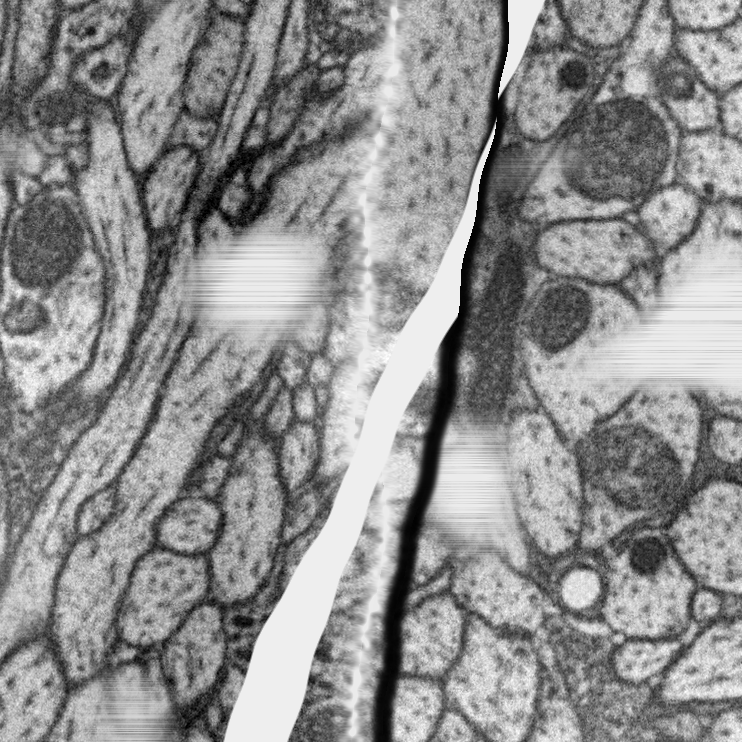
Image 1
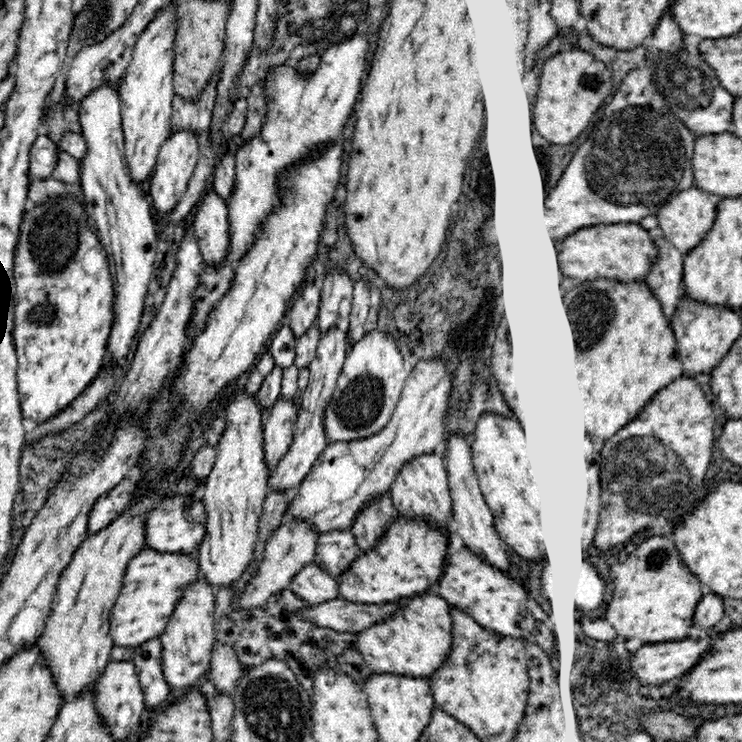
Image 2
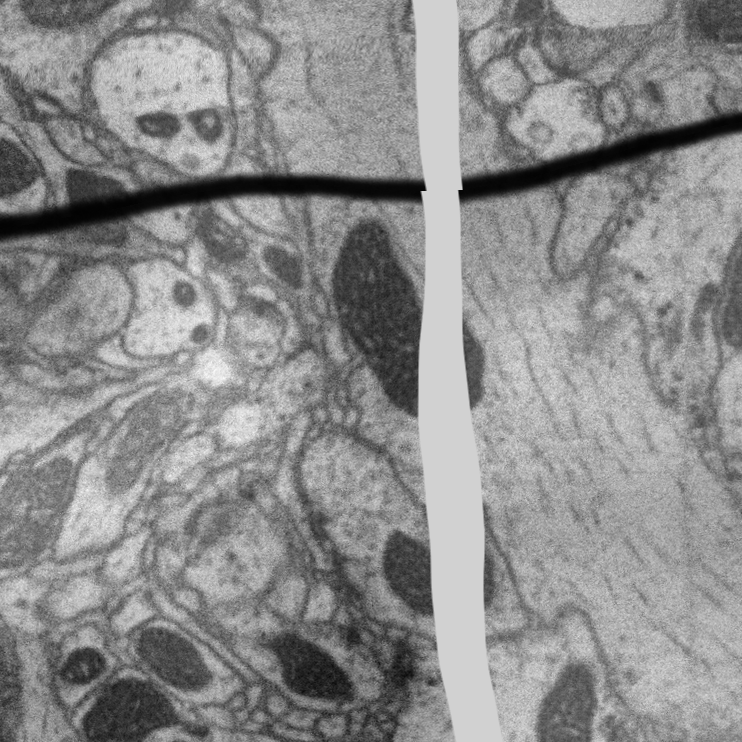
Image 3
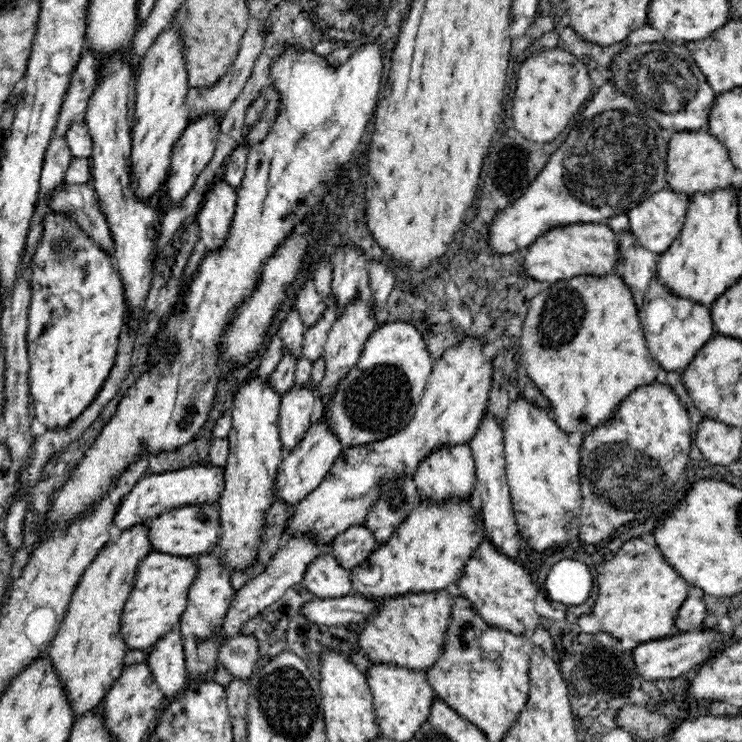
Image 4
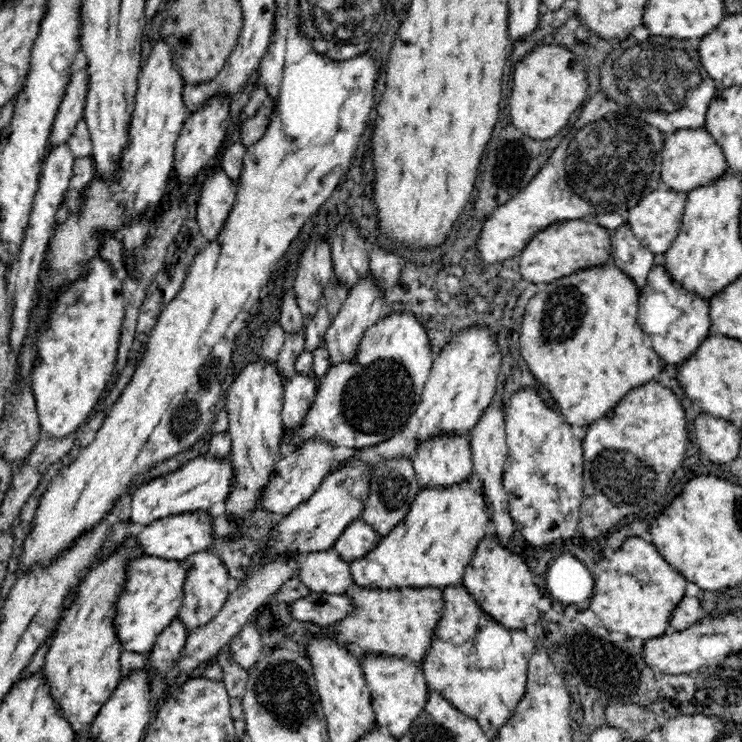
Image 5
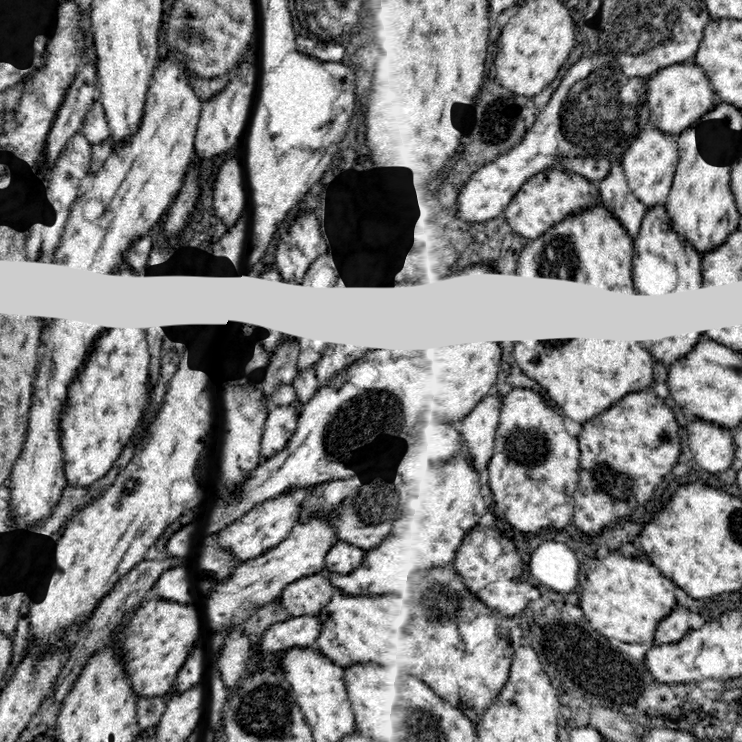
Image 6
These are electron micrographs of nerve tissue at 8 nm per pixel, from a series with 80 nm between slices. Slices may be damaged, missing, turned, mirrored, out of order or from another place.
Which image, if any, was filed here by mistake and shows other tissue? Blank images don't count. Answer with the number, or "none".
3

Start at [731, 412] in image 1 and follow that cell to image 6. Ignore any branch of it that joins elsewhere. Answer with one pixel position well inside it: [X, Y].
[714, 383]

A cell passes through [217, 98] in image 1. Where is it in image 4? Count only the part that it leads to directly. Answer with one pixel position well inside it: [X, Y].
[213, 23]

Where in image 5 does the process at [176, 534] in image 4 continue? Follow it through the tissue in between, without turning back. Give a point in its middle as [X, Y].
[175, 538]

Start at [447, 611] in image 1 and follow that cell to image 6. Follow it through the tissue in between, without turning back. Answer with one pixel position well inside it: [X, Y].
[358, 628]

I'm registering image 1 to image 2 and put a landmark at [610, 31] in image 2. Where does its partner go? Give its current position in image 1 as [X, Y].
[592, 23]

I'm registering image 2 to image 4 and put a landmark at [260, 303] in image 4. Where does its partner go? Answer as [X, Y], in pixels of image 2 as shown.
[254, 304]

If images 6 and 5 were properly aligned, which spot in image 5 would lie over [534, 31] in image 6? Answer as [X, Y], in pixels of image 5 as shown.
[545, 73]

